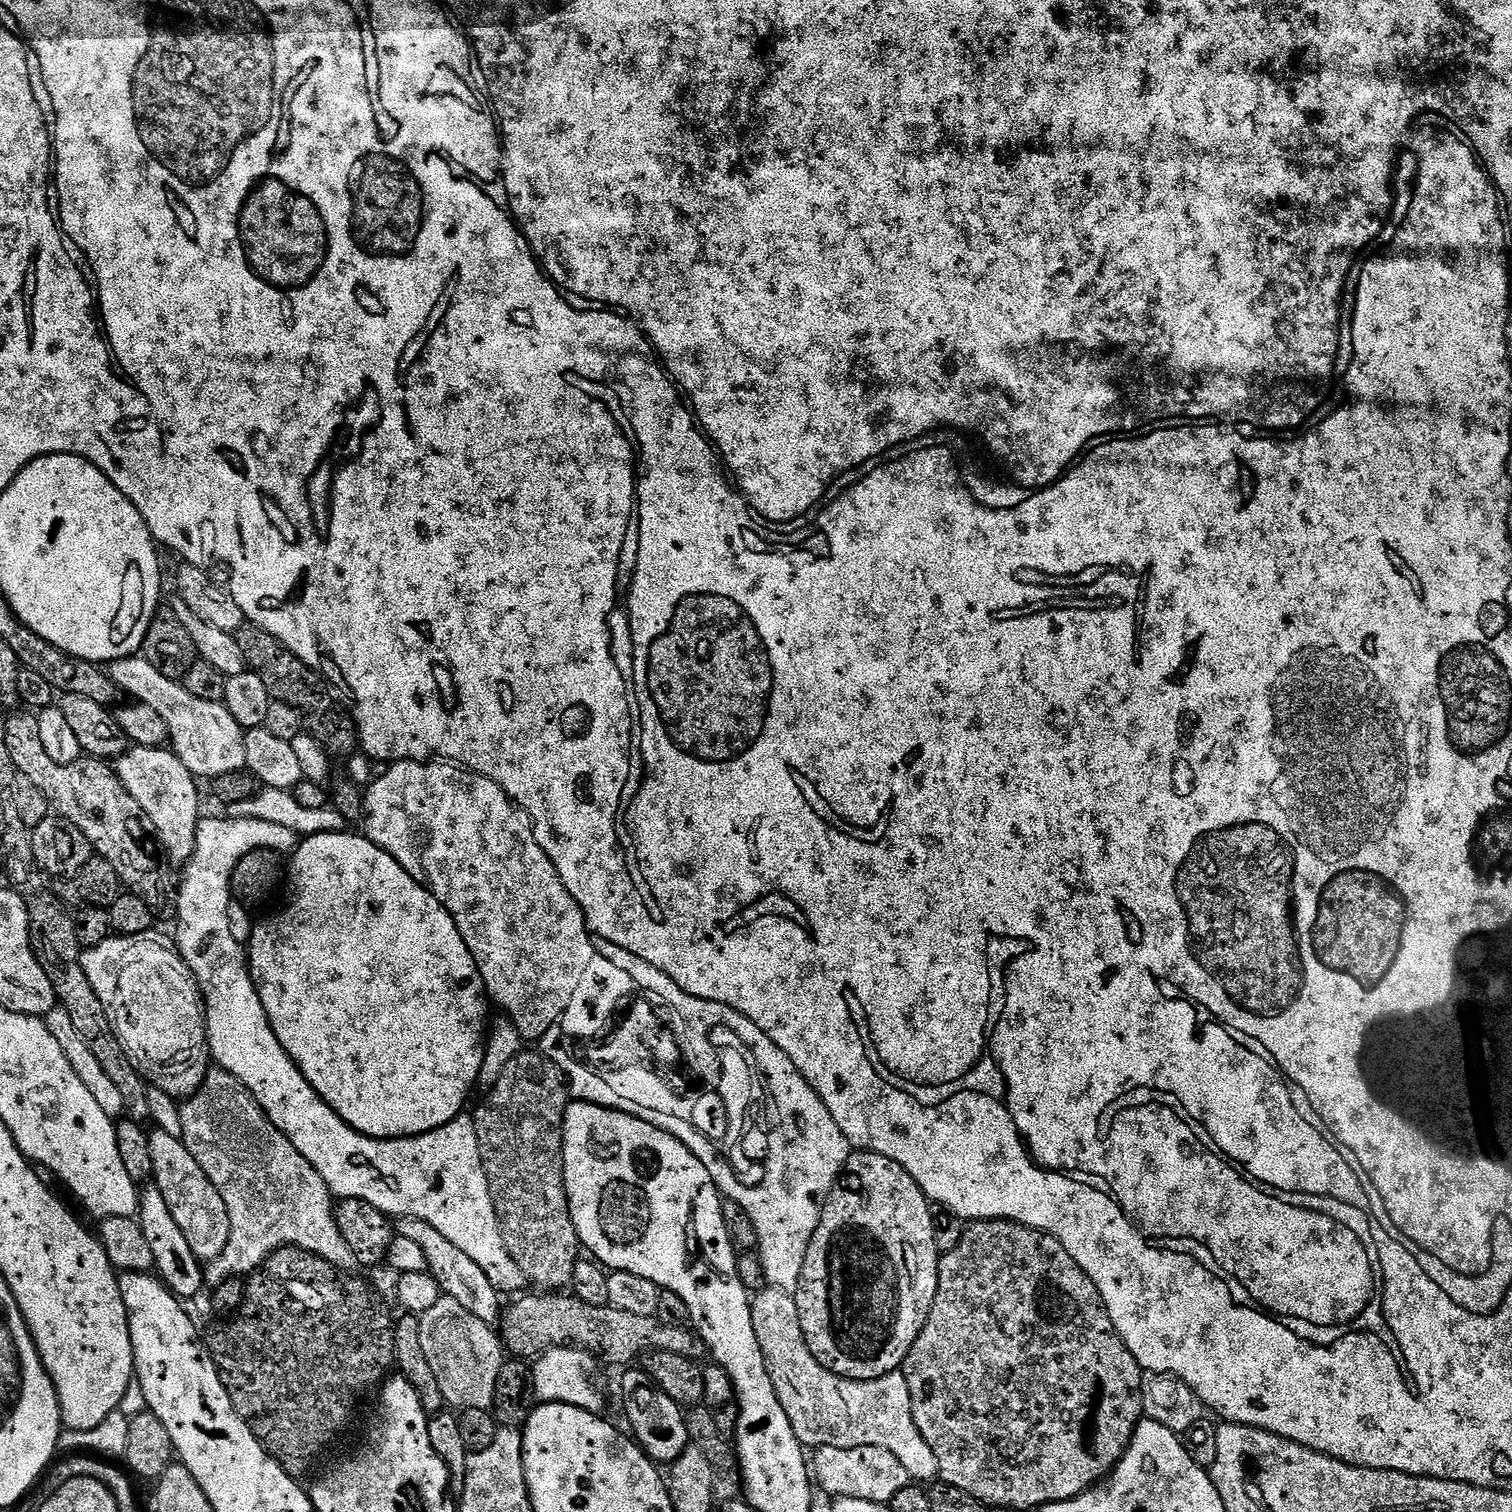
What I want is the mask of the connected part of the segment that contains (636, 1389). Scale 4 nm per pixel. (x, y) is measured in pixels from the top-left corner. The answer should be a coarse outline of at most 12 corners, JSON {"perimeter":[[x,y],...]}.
{"perimeter":[[627,1369],[633,1437],[668,1466],[690,1444],[684,1413],[643,1369]]}

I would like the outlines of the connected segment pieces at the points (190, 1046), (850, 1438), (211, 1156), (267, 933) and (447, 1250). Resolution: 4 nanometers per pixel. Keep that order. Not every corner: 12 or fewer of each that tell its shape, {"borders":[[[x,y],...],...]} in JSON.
{"borders":[[[159,931],[80,965],[126,1056],[197,1056],[203,996]],[[793,1293],[751,1297],[778,1402],[805,1449],[890,1450],[940,1463],[903,1371],[847,1380],[810,1354]],[[226,1070],[179,1105],[230,1214],[204,1281],[356,1264],[322,1174]],[[303,837],[248,973],[355,1132],[465,1111],[490,1001],[438,898]],[[413,1216],[395,1235],[422,1246],[443,1295],[495,1325],[502,1294],[466,1250]]]}

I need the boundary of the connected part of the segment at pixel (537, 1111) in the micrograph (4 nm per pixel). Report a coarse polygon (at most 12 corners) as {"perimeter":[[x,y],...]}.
{"perimeter":[[520,1051],[474,1112],[510,1258],[564,1290],[570,1089]]}

